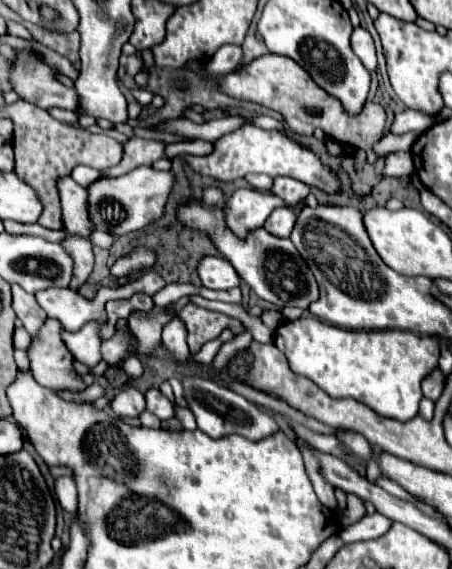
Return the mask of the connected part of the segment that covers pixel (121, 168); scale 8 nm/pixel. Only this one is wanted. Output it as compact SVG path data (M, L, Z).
M129 137L123 143L123 159L119 165L105 169L103 175L119 177L123 173L129 173L131 169L139 165L151 165L157 159L165 159L165 147L167 143L163 141L151 141L151 139L141 139L141 137Z

